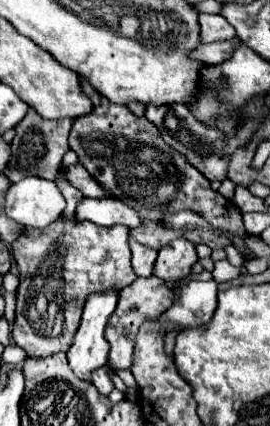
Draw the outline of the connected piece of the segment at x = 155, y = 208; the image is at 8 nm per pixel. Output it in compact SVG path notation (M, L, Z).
M79 77L79 79L85 95L93 101L93 111L73 121L69 147L79 155L79 163L87 171L91 171L91 175L107 191L111 191L115 199L131 205L141 215L143 229L131 229L131 235L139 243L153 249L161 249L163 245L171 243L179 235L185 235L191 243L197 245L203 241L211 249L229 245L227 237L221 237L209 231L201 233L201 231L163 229L161 225L163 213L173 213L181 209L191 209L201 213L217 229L225 229L241 237L245 235L245 227L241 223L241 211L237 209L237 205L235 205L235 211L229 211L231 203L209 187L209 179L201 175L199 169L195 169L181 153L171 149L161 139L161 133L147 117L135 117L125 105L115 105L99 91L95 91L85 77Z

